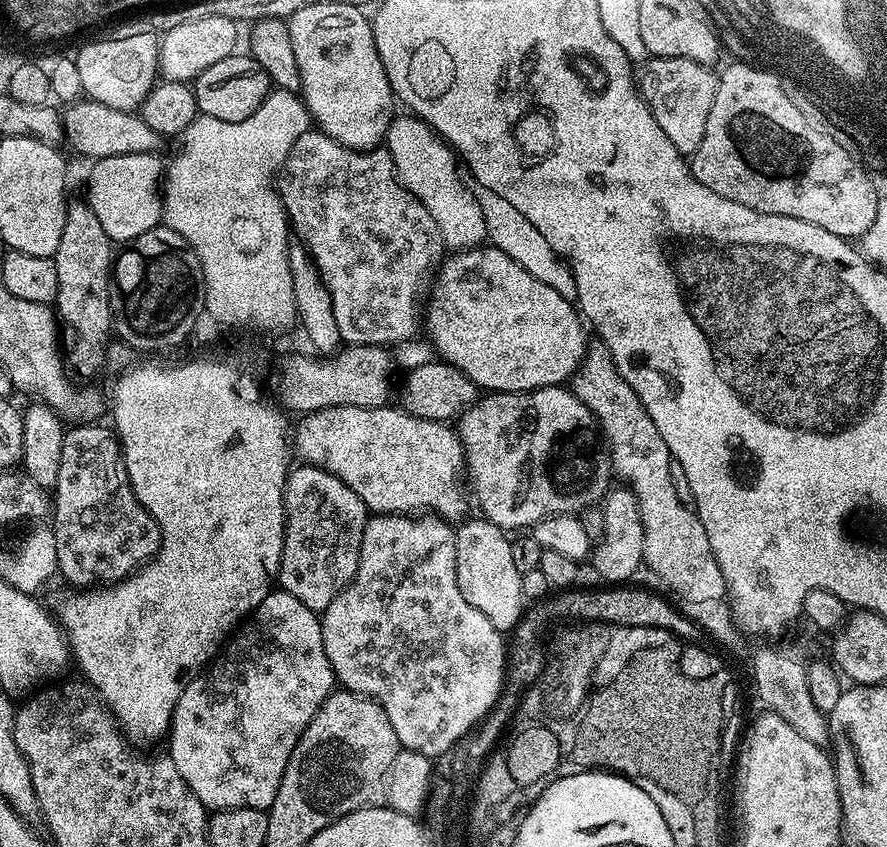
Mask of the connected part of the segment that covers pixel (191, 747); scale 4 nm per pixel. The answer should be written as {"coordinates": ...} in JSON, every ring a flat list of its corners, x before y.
{"coordinates":[[273,590,247,617,243,627,223,645,219,655,203,671,193,676,188,681,188,685,182,690,182,694,174,706,172,725,169,726,166,733,166,741,168,740,167,755,172,757,174,766,178,766,178,774,182,774,186,786,190,786,190,790,203,802,205,809,218,812,229,812,235,808,267,810,278,794,278,786,282,782,282,774,286,770,286,762,290,762,290,754,294,750,298,738,302,738,306,726,310,726,314,714,318,714,322,702,326,702,326,698,332,695,337,684,336,675,330,666,330,658,326,658,326,646,322,642,320,616,306,606,302,606,302,602,298,602,298,598,294,598,294,594,283,590]]}

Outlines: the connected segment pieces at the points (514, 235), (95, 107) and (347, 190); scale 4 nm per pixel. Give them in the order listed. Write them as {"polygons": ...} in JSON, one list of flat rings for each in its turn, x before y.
{"polygons":[[[473,181,471,190,474,198,481,207,482,218,485,219,487,239,489,243,500,250,508,257,518,262,527,273,538,278,540,282,551,286,564,298,575,301,577,287,574,286,571,267,556,254,546,238,543,238,541,231,531,225,528,218,523,217,521,213,506,198,501,198,494,190,487,188,482,183]],[[81,98,65,107,62,112,64,140,76,152,89,156,95,162,102,158,114,158,118,154,142,154,143,152,159,153,162,137,146,122,142,122,136,112,114,110,102,106,96,100]],[[309,130,293,146,293,150,284,164,282,175,279,177,278,191,280,197,284,199,284,211,288,214,290,228,295,239,312,257,324,280,324,286,329,291,334,321,337,323,341,341,348,346,395,346,417,339,422,332,422,308,420,310,416,303,420,300,420,291,424,288,424,280,431,281,441,263,442,241,438,226,434,226,434,218,430,218,430,210,426,210,426,206,422,206,419,198,400,183,392,155,388,153,387,147,377,146,367,150,357,150,340,144,319,130]]]}

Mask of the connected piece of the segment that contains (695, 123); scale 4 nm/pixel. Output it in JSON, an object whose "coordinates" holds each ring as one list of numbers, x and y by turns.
{"coordinates":[[653,56,644,60,640,69,639,95,654,114,658,126,662,126,666,138,674,142,680,155,691,157,702,142,702,134,706,134,706,118,710,118,710,106,714,106,717,73,709,65,699,64,690,58,665,56]]}

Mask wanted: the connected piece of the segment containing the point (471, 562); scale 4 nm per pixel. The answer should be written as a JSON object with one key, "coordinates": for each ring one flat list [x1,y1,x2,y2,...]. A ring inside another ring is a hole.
{"coordinates":[[483,518,472,519,467,519,455,529,458,590,462,590,462,598,466,598,474,610,482,610,482,614,490,618,491,624,501,634,508,634,519,623,526,607,522,573,518,566,514,566,512,540,509,533,497,524]]}

